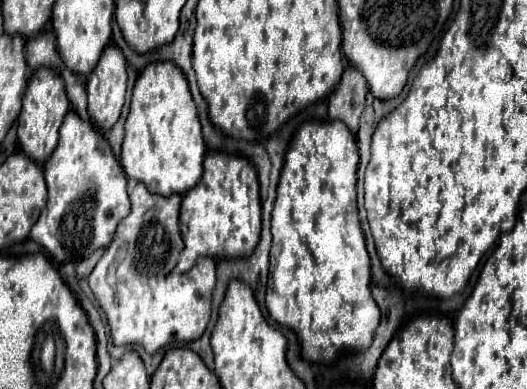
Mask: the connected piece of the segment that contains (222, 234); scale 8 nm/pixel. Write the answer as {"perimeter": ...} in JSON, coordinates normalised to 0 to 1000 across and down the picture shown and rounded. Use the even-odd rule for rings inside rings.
{"perimeter":[[[397,391],[385,411],[378,473],[347,499],[340,571],[351,622],[343,663],[355,668],[355,679],[370,679],[378,658],[472,658],[495,596],[495,514],[484,427],[457,401]]]}

